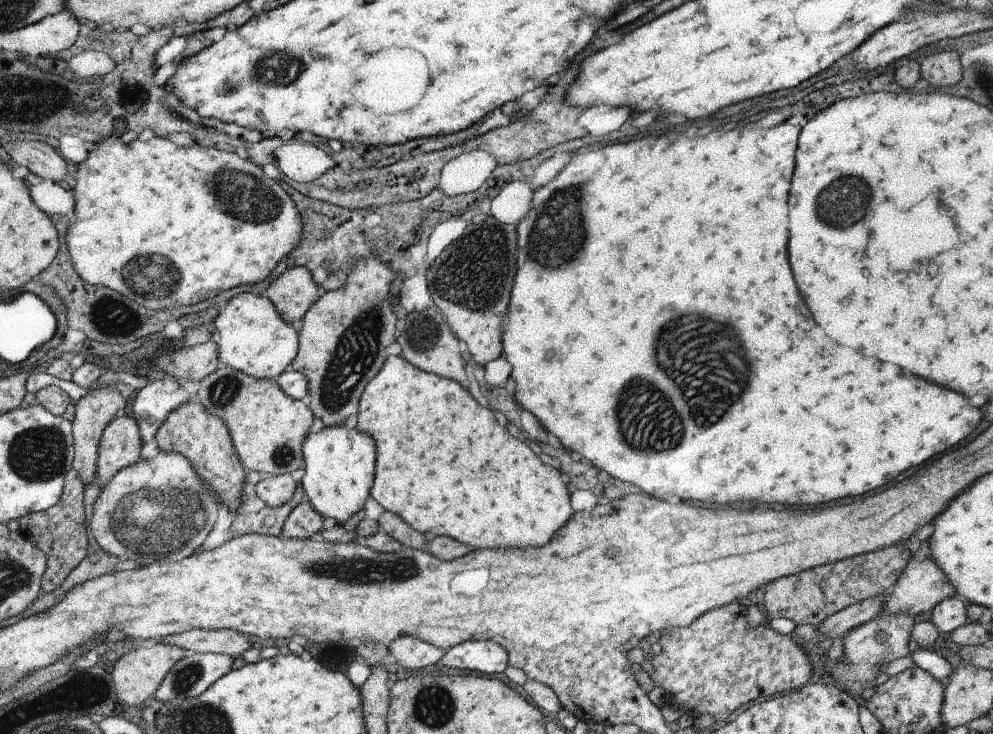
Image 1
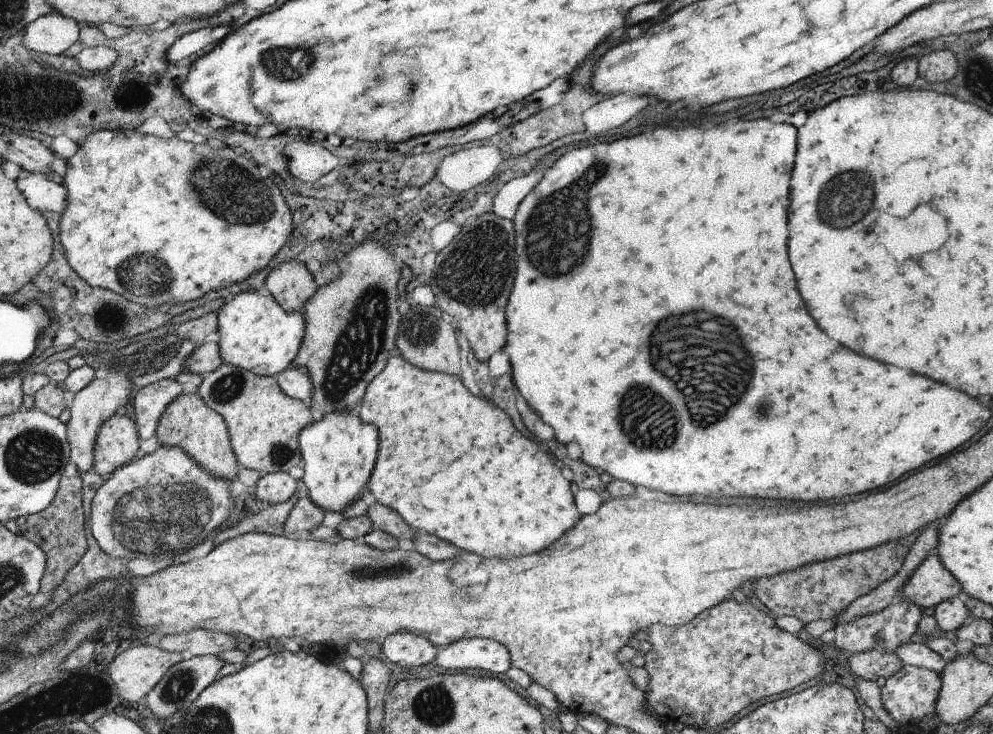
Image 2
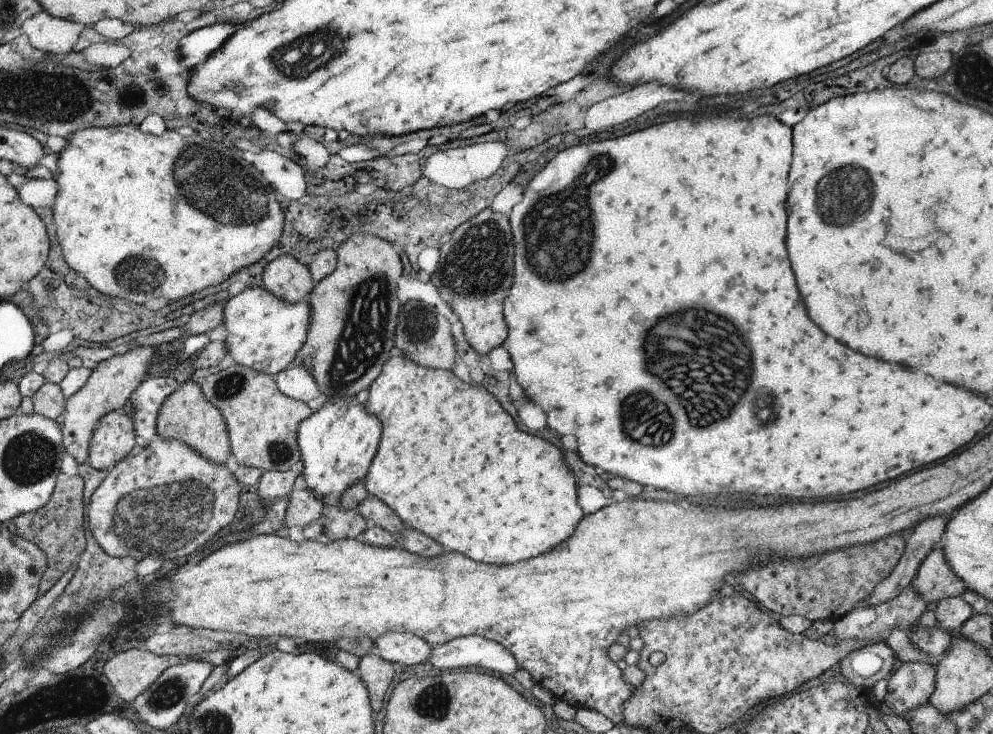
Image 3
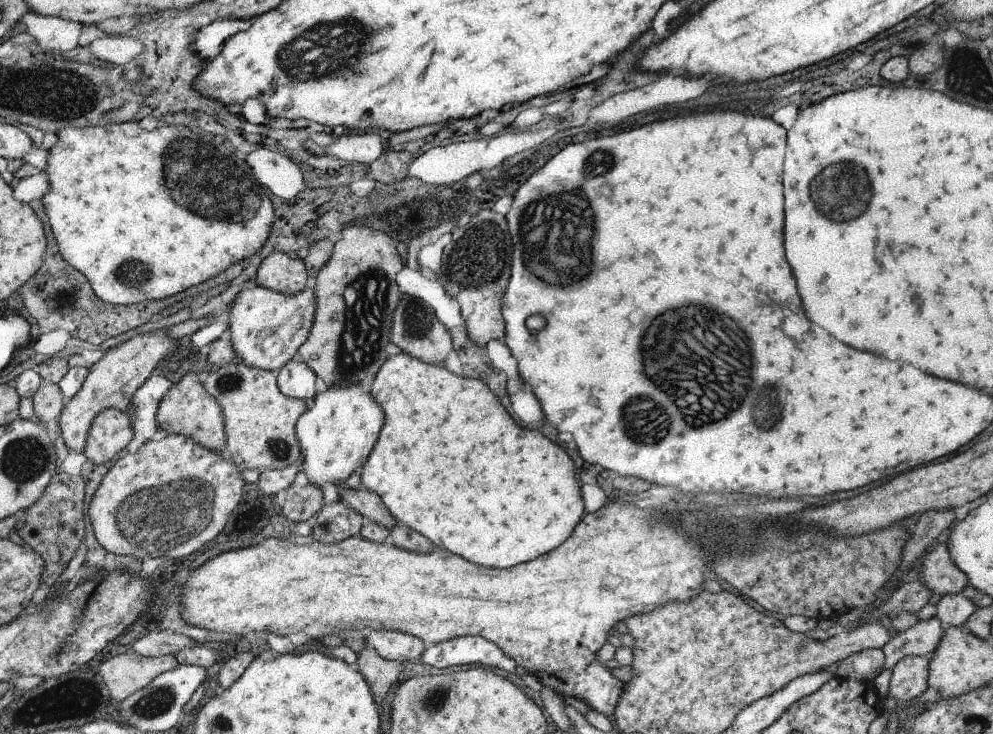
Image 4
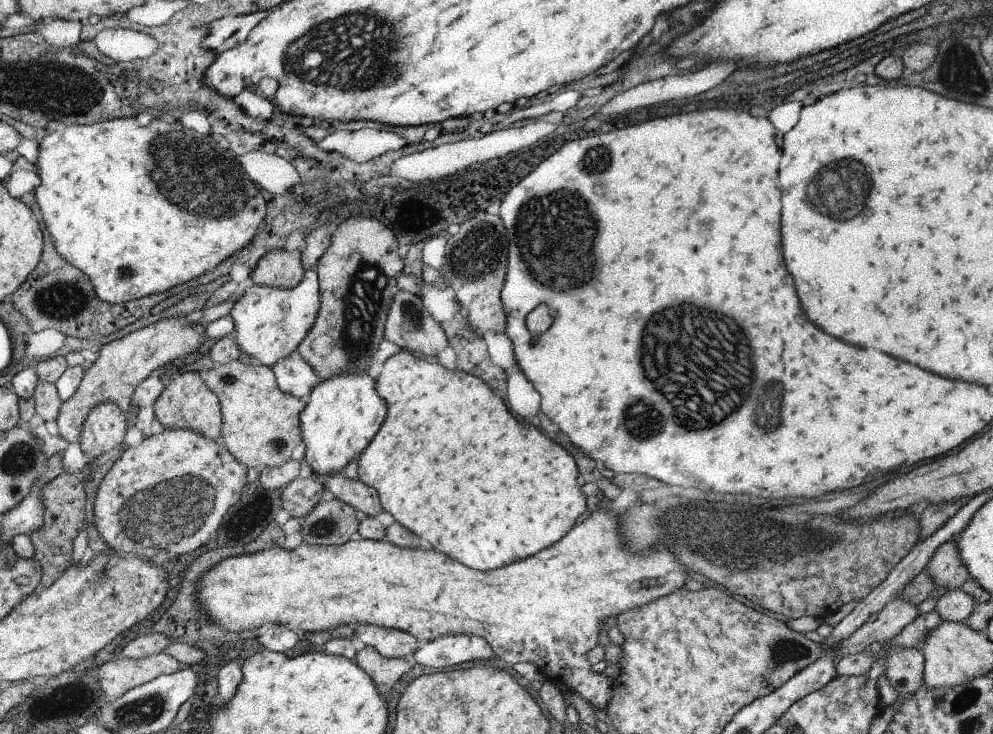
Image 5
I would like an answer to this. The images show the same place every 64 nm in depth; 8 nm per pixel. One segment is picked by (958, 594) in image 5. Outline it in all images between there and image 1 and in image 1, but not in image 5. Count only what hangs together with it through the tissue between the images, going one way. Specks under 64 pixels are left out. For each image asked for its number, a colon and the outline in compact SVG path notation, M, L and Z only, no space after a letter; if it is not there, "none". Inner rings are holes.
1: M957 596L945 598L931 610L929 620L933 620L933 624L937 626L941 638L947 638L953 630L967 622L967 604Z
2: M957 596L957 598L949 598L949 600L939 602L933 608L933 618L935 618L937 630L941 634L953 636L953 632L957 632L971 618L971 612L967 610L963 598Z
3: M959 596L959 598L943 598L935 606L937 626L947 632L959 632L959 628L975 614L975 610Z
4: M945 594L937 600L937 618L941 626L963 626L967 618L977 610L977 606L971 602L971 598L963 594Z

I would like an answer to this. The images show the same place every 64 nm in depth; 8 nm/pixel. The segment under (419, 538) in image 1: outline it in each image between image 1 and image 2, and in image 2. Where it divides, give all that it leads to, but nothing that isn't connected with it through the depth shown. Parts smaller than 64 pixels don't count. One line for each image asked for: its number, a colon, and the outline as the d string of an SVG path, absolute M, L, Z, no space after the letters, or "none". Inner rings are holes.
2: M375 502L373 506L367 506L367 514L373 522L375 530L383 530L395 538L405 538L405 540L413 540L413 536L417 534L395 510Z

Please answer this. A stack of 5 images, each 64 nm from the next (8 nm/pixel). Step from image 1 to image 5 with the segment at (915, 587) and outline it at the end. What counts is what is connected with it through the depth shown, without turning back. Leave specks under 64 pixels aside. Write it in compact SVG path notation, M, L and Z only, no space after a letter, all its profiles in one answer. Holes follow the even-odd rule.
M947 542L947 544L939 546L935 550L935 554L931 556L925 570L937 586L947 586L953 590L955 590L955 586L961 588L965 584L965 580L969 578L969 572L959 556L957 542Z

